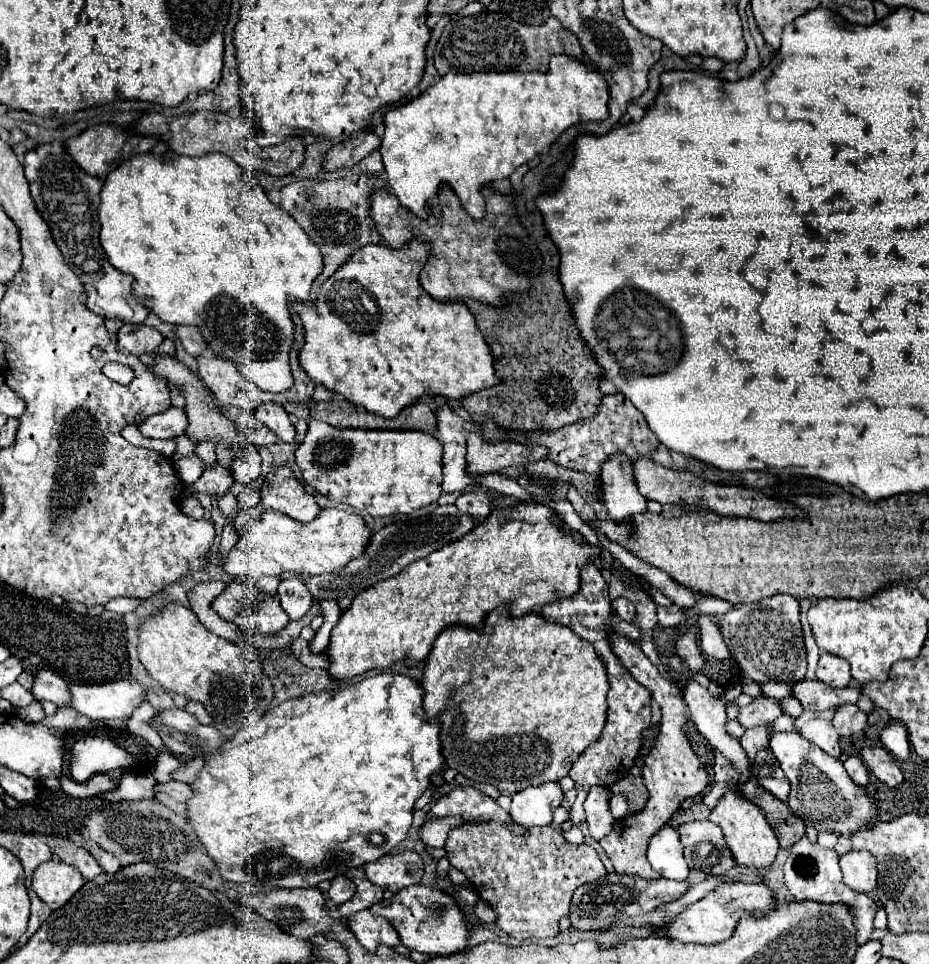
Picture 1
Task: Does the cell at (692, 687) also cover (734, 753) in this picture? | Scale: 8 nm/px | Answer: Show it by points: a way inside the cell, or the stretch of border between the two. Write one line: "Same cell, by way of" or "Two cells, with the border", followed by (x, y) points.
Same cell, by way of (732, 751)

